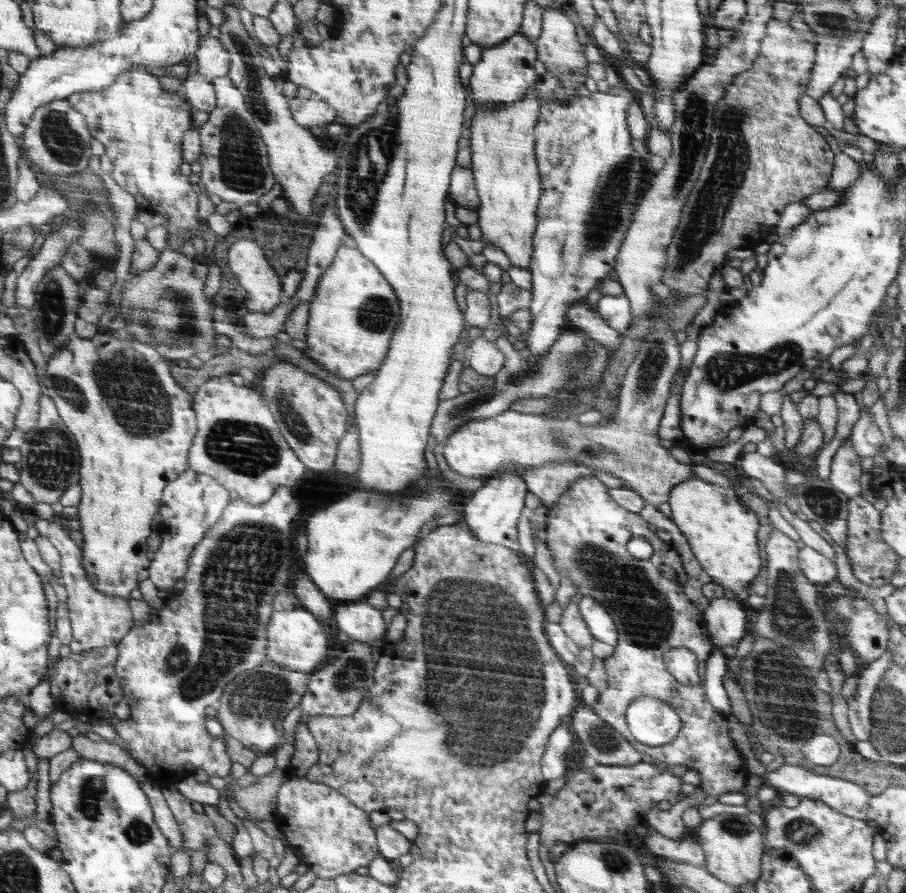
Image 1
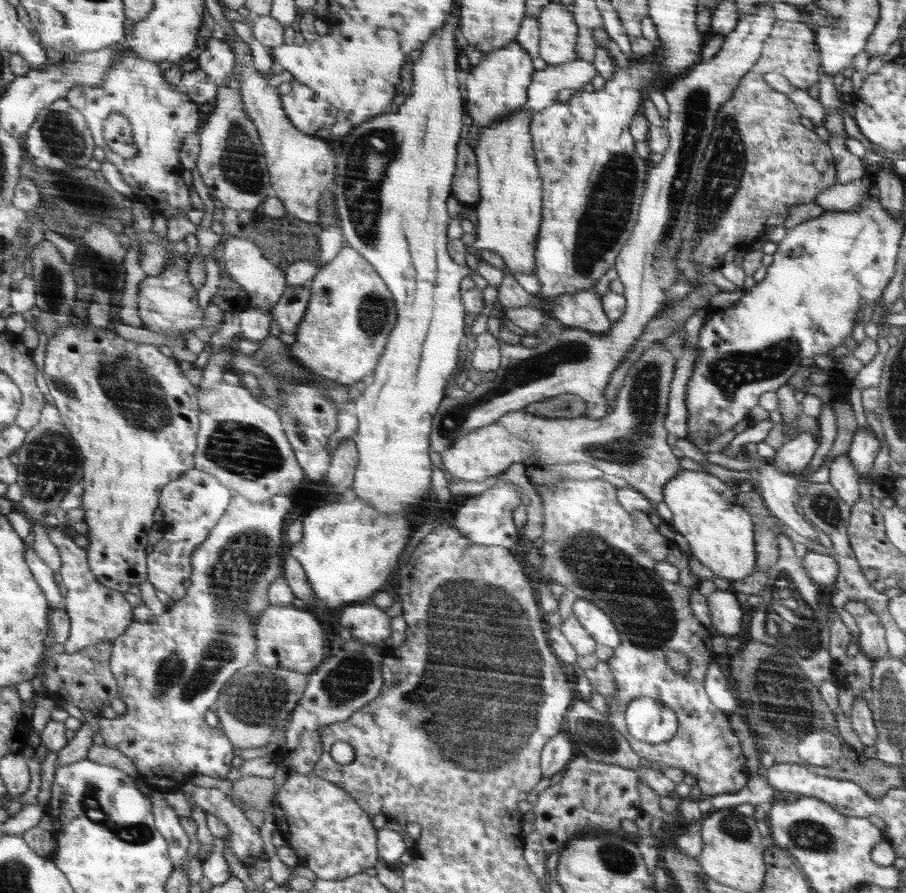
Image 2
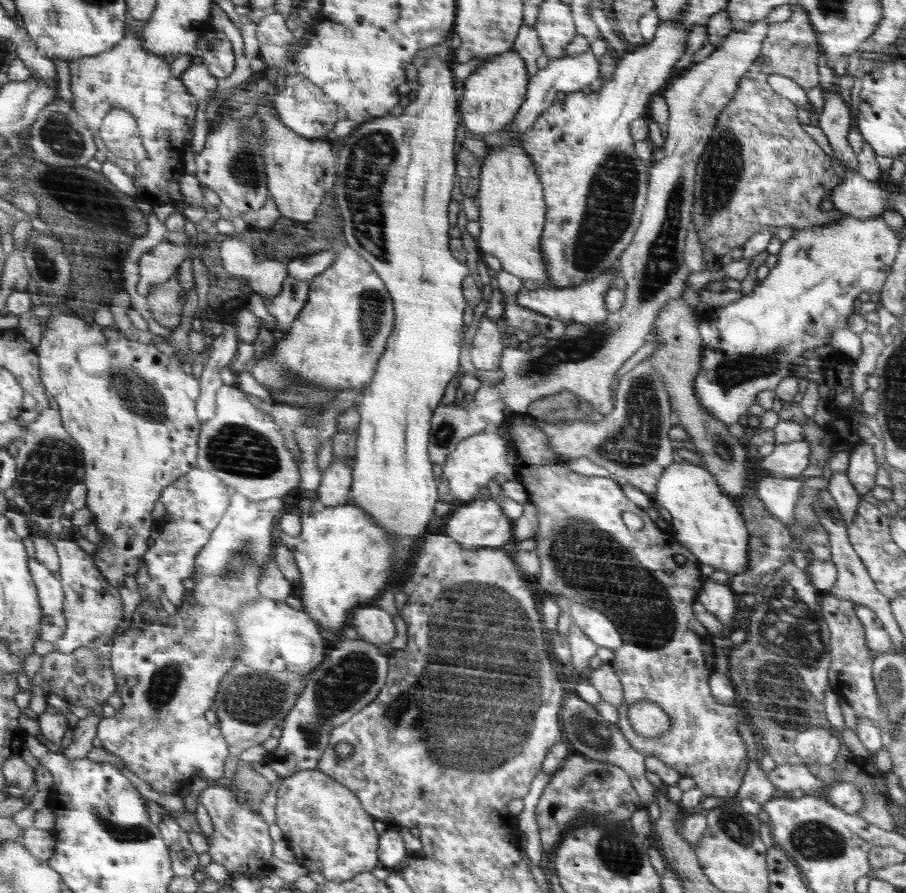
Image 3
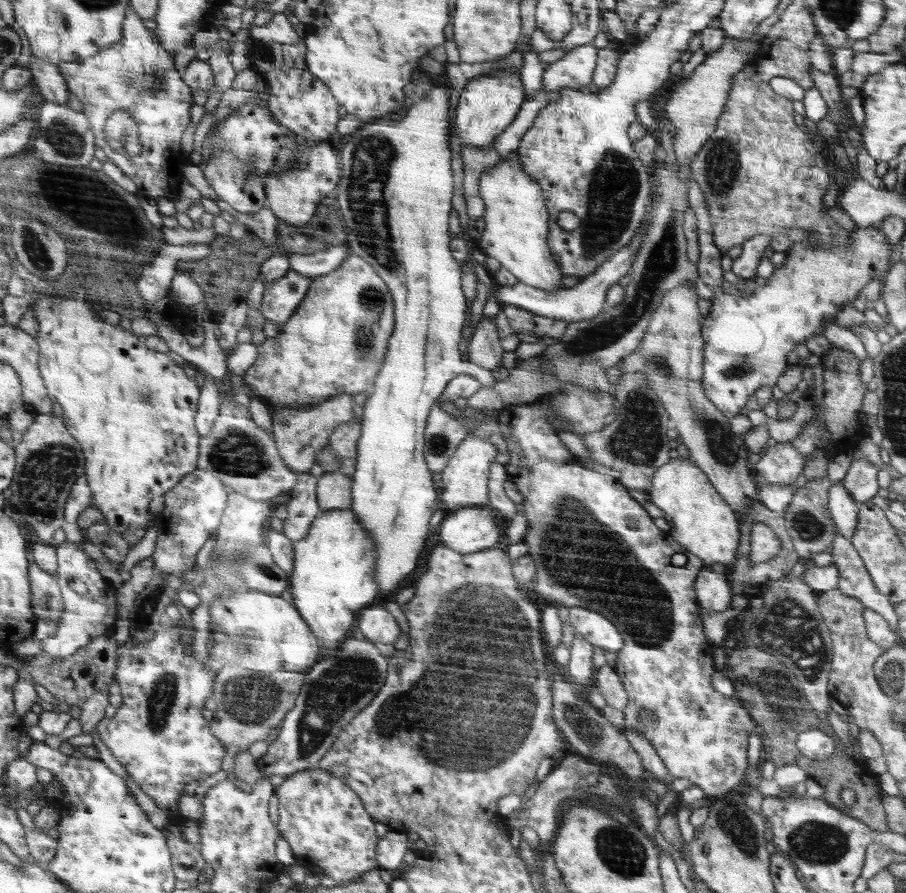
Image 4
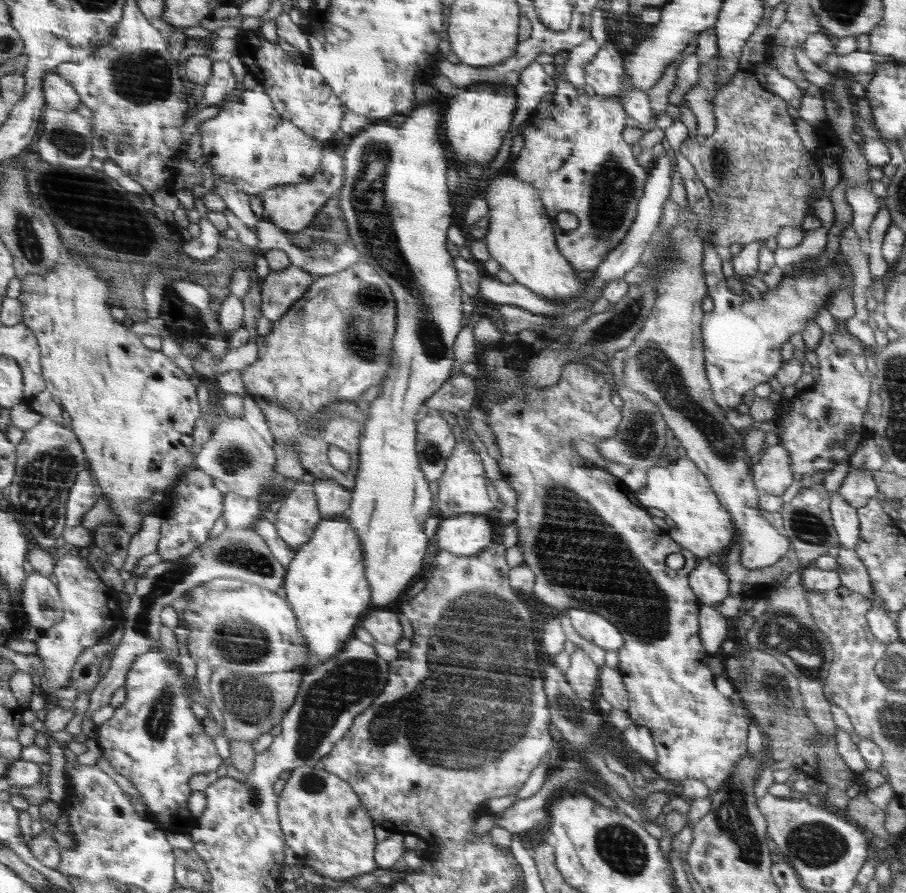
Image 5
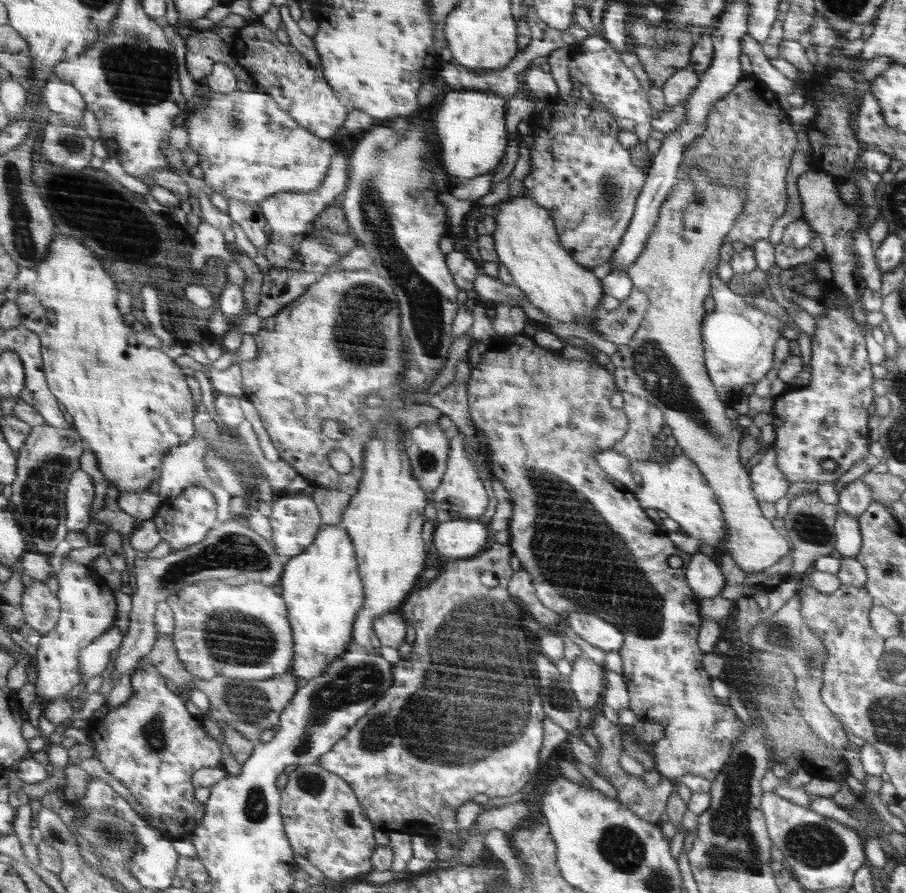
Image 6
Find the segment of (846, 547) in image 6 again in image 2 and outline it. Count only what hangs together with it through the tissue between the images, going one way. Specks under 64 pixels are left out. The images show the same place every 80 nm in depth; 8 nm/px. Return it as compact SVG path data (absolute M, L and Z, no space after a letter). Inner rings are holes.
M849 451L835 456L829 466L829 484L848 508L852 508L859 500L859 480L856 470L849 457Z

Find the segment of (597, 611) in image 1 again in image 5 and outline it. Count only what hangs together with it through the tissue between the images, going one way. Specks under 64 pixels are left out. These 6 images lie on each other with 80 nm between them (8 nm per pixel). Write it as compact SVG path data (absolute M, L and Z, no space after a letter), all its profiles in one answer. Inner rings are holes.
M568 610L572 626L584 640L600 646L605 651L617 651L623 644L623 636L608 620L586 610Z

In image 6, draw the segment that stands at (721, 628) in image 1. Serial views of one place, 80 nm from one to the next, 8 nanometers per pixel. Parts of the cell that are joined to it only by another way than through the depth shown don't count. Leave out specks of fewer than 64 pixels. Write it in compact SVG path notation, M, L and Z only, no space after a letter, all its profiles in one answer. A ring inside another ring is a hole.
M702 553L692 555L687 568L687 581L695 595L701 600L715 598L723 592L727 578L717 562Z

